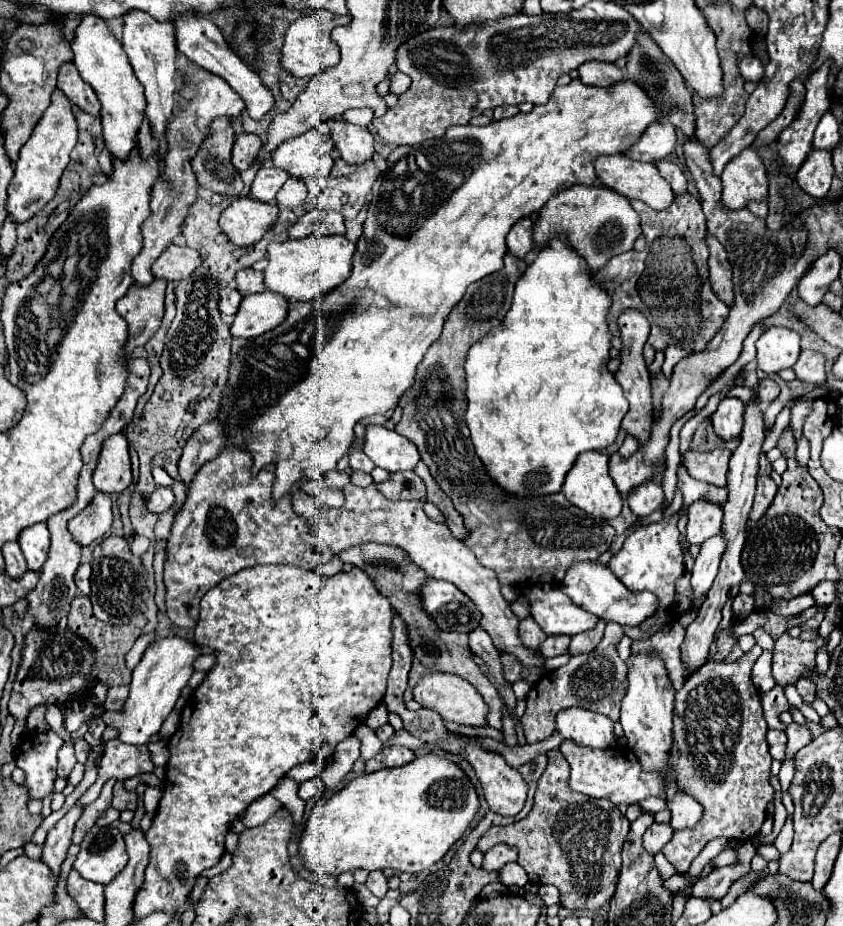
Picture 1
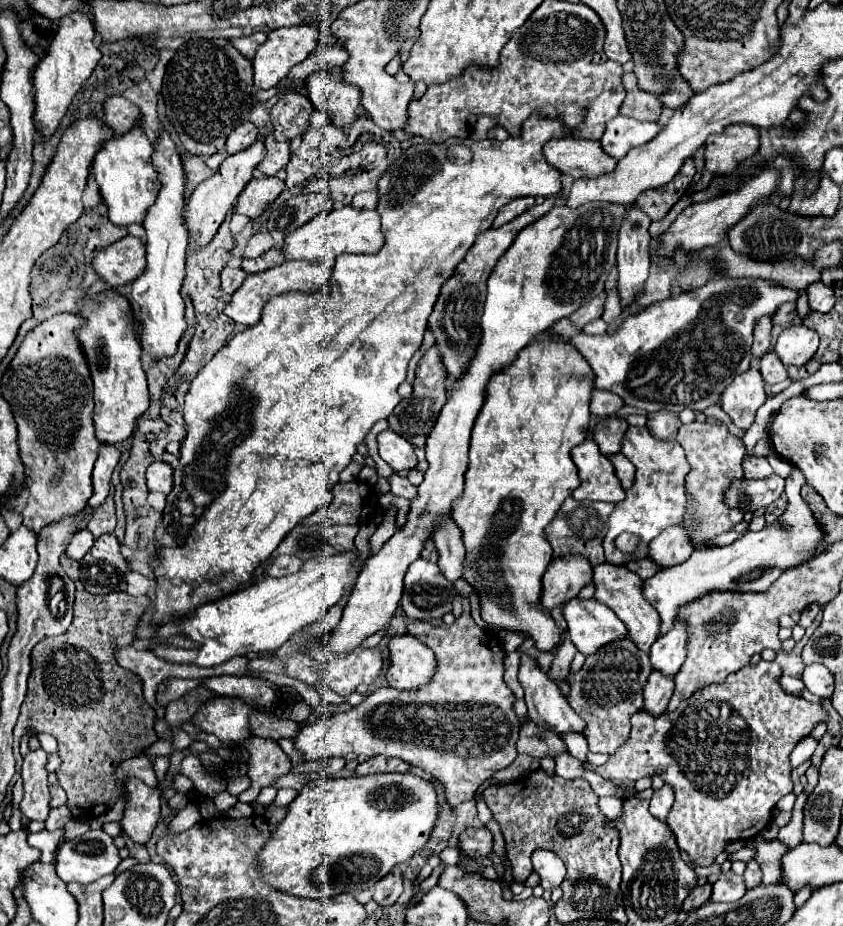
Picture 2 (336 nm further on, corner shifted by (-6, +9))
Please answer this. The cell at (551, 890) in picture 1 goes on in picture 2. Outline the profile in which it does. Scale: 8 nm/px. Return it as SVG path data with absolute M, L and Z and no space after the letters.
M534 851L532 853L534 871L540 875L540 885L544 889L556 889L564 881L566 867L562 859L552 851Z

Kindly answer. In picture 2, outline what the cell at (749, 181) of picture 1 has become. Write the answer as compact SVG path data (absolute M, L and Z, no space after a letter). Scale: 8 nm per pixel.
M730 125L706 141L706 169L716 175L736 173L740 163L754 157L760 147L760 133L752 125Z

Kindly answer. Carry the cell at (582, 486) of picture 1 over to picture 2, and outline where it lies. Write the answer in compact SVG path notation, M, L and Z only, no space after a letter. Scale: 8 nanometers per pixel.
M586 439L582 445L574 447L572 459L582 479L580 487L572 493L574 499L610 501L610 503L618 503L624 499L624 489L614 473L614 465L606 455L600 453L594 439Z

